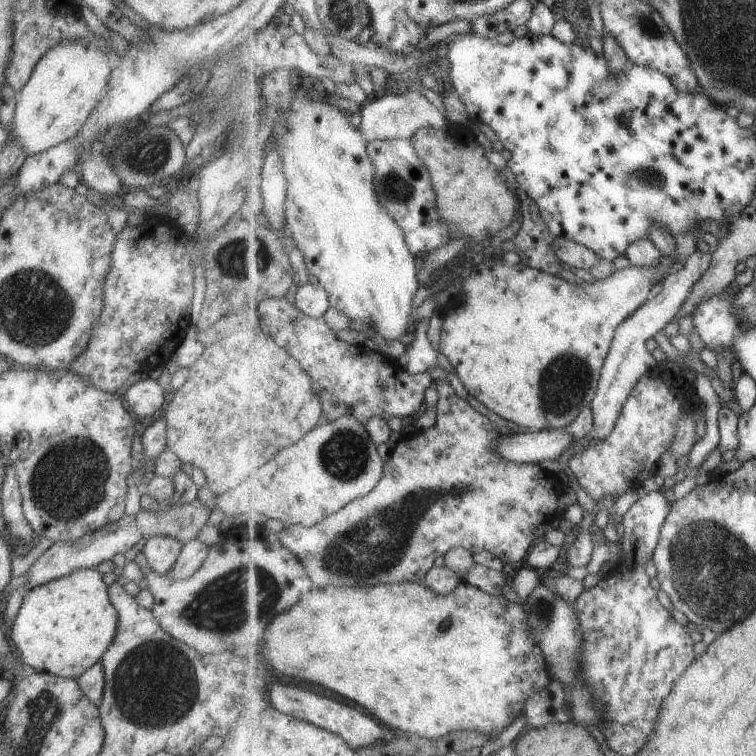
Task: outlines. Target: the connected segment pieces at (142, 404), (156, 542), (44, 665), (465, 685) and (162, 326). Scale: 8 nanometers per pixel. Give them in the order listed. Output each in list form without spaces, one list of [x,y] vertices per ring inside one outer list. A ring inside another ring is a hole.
[[[143,377],[127,388],[121,396],[125,407],[133,416],[149,418],[162,408],[165,392],[156,380]]]
[[[155,536],[147,539],[142,553],[145,556],[145,560],[147,560],[147,566],[155,574],[167,577],[169,571],[174,567],[181,546],[175,538]]]
[[[82,569],[26,590],[9,633],[9,643],[21,662],[34,671],[77,679],[99,662],[115,638],[117,614],[97,570]]]
[[[410,581],[355,588],[335,586],[314,588],[311,592],[304,594],[297,605],[289,610],[287,616],[283,612],[275,618],[266,632],[265,646],[261,654],[265,656],[267,667],[273,669],[275,676],[286,676],[287,679],[287,674],[289,674],[293,676],[293,679],[301,678],[301,680],[307,680],[337,692],[342,697],[353,700],[361,707],[368,709],[386,728],[392,727],[402,733],[427,739],[443,739],[455,731],[477,731],[487,736],[494,736],[515,722],[515,718],[521,715],[527,698],[554,686],[546,659],[543,658],[543,652],[531,636],[531,626],[529,626],[524,606],[525,604],[519,604],[519,602],[509,602],[504,596],[489,594],[466,582],[459,584],[456,590],[447,595],[439,594],[433,588]]]
[[[151,215],[144,219],[144,224],[138,224],[130,228],[125,225],[119,232],[116,233],[116,242],[111,250],[111,264],[103,282],[103,310],[100,314],[99,320],[93,326],[91,338],[87,342],[87,348],[83,350],[83,354],[79,354],[71,364],[68,370],[73,374],[77,374],[79,378],[87,378],[87,382],[97,390],[107,392],[108,394],[119,394],[119,390],[123,388],[123,382],[131,376],[131,374],[147,373],[147,368],[152,370],[154,367],[163,366],[169,359],[173,358],[178,349],[178,345],[182,342],[184,332],[188,328],[188,322],[191,310],[191,299],[193,298],[193,264],[189,258],[188,236],[181,232],[176,222],[171,221],[169,218],[162,218],[161,216]]]

